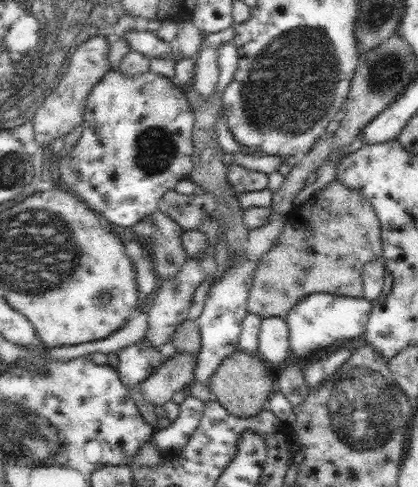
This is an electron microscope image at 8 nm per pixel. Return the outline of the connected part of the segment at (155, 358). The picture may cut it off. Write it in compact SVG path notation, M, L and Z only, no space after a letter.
M145 338L122 348L117 356L119 362L116 369L121 382L128 389L147 380L165 361L159 349L150 345Z

